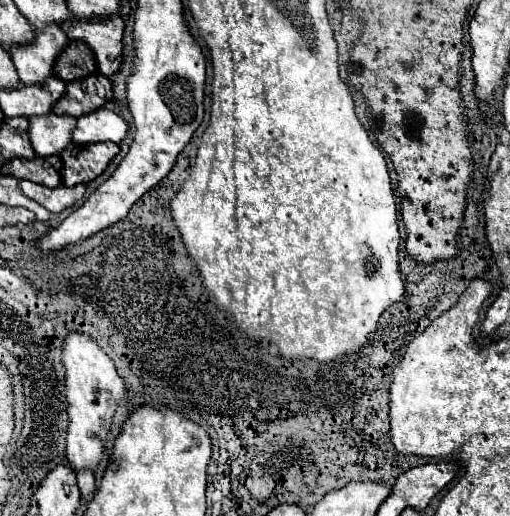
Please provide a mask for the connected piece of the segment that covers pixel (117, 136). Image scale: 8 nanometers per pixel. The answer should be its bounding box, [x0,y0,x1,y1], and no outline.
[73,106,127,144]

